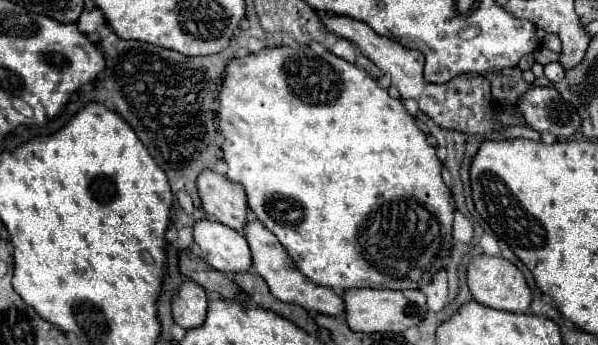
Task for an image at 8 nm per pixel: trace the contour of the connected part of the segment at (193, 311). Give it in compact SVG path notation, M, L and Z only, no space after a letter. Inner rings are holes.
M184 281L174 293L172 303L170 303L172 319L184 329L202 325L206 317L206 301L208 301L208 295L200 285L192 281Z

